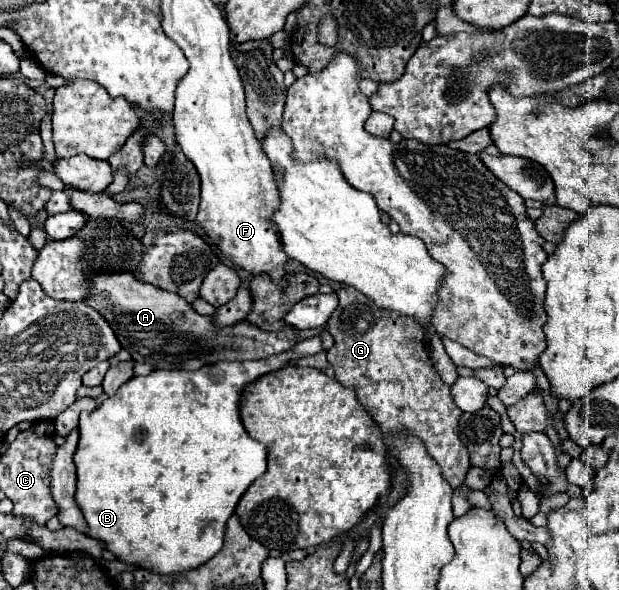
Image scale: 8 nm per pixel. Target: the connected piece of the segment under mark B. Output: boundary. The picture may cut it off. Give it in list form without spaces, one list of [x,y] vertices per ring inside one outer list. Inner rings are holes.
[[[311,336],[307,340],[301,340],[293,350],[285,354],[277,354],[265,360],[257,362],[221,362],[221,364],[209,364],[203,366],[201,370],[155,370],[149,376],[135,376],[129,382],[125,382],[111,398],[107,398],[101,406],[97,406],[95,412],[81,412],[79,420],[79,444],[75,450],[75,466],[77,466],[77,492],[75,492],[75,502],[83,512],[83,518],[87,522],[87,536],[99,540],[105,544],[109,552],[113,552],[121,562],[133,564],[157,574],[175,574],[175,572],[187,572],[193,570],[205,560],[213,558],[221,546],[223,546],[223,532],[229,516],[235,512],[235,506],[243,492],[249,488],[253,480],[265,474],[267,470],[267,448],[261,442],[255,442],[243,428],[241,418],[239,418],[239,398],[241,398],[241,388],[245,384],[251,384],[255,378],[269,374],[273,370],[279,370],[293,360],[313,356],[323,350],[321,338]]]

